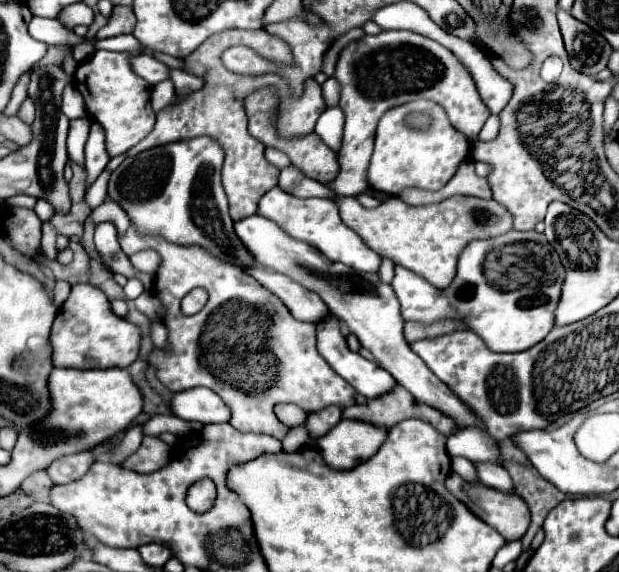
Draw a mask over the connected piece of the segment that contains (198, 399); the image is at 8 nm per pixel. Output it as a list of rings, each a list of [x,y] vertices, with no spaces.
[[[197,387],[173,395],[171,409],[177,417],[185,421],[199,421],[205,425],[227,423],[231,419],[231,411],[225,405],[225,401],[217,393],[205,387]]]

